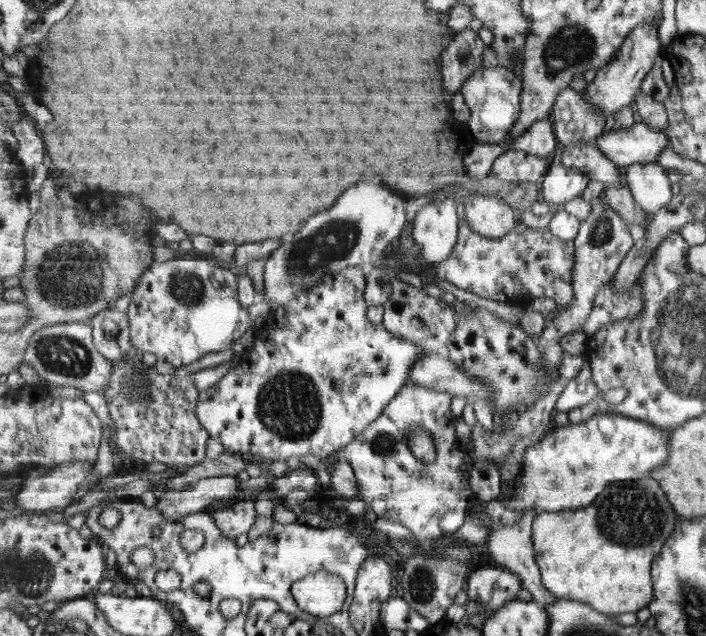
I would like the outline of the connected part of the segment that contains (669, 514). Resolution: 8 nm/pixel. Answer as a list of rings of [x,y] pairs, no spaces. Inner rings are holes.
[[[653,478],[617,481],[609,484],[599,498],[581,509],[539,512],[533,523],[533,544],[536,561],[543,574],[542,581],[559,598],[585,602],[593,606],[595,610],[611,616],[625,614],[625,612],[639,612],[654,599],[651,566],[655,558],[661,554],[665,542],[673,536],[677,518],[679,516],[669,504],[663,488]]]

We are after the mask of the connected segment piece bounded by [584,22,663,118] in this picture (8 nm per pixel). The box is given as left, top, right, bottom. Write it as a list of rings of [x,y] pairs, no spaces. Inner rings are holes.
[[[648,22],[639,25],[623,43],[622,49],[618,52],[616,59],[610,65],[604,66],[596,71],[593,81],[588,83],[586,90],[587,102],[594,108],[598,108],[607,118],[612,114],[617,114],[622,108],[629,106],[641,92],[643,81],[654,68],[654,64],[660,59],[659,48],[662,47],[659,22]]]

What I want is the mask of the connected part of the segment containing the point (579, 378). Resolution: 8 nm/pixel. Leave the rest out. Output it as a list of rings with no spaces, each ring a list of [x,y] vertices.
[[[589,359],[581,366],[575,378],[570,380],[561,393],[556,404],[556,410],[569,413],[575,408],[594,403],[600,396],[600,388],[592,375]]]

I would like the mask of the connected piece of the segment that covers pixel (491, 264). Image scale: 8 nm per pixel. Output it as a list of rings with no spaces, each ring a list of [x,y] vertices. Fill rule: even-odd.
[[[464,218],[464,220],[459,222],[459,230],[458,245],[455,247],[449,261],[435,264],[427,263],[427,261],[423,260],[418,244],[415,243],[414,238],[407,231],[399,240],[399,247],[395,249],[394,255],[396,263],[392,264],[397,265],[401,272],[415,272],[415,275],[418,275],[419,278],[425,275],[430,278],[438,278],[454,284],[461,290],[509,304],[523,303],[528,299],[533,300],[534,298],[551,298],[556,304],[559,304],[557,305],[558,309],[561,309],[573,300],[573,276],[575,276],[573,272],[575,272],[576,258],[575,242],[563,241],[555,237],[549,226],[543,229],[533,229],[518,221],[518,225],[507,237],[493,239],[473,231],[469,223],[467,223],[467,219]]]

